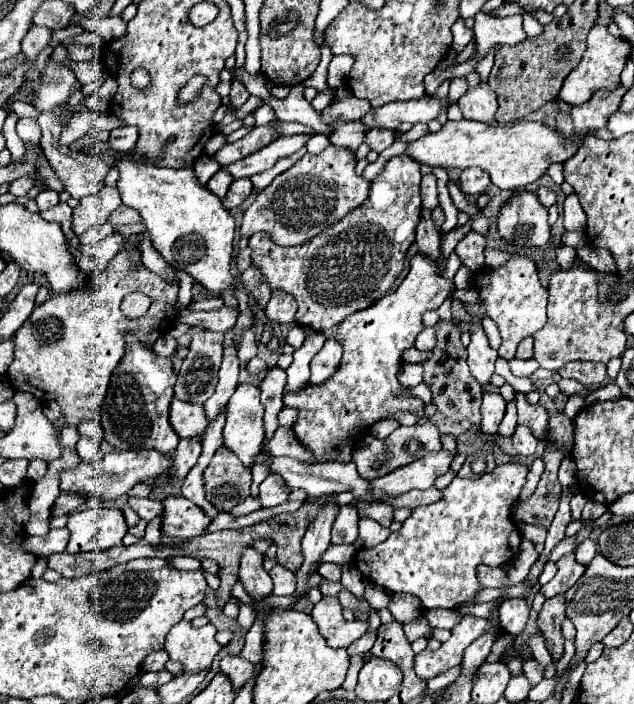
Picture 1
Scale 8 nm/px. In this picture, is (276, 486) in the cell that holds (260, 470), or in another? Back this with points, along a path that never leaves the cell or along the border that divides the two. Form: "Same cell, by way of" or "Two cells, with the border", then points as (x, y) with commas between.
Two cells, with the border (259, 498), (260, 483), (262, 483), (262, 481), (266, 479), (266, 477), (269, 474), (271, 474)

